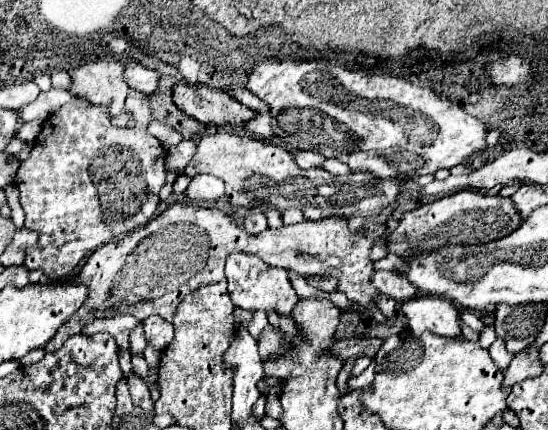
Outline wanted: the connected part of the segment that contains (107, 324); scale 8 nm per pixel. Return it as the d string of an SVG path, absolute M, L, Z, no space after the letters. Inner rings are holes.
M125 314L125 316L117 316L117 318L111 318L111 320L95 320L91 324L87 324L83 328L83 334L87 336L93 336L97 332L109 332L117 346L119 346L119 352L125 352L127 350L127 336L129 332L139 324L139 320L135 320L133 316Z

